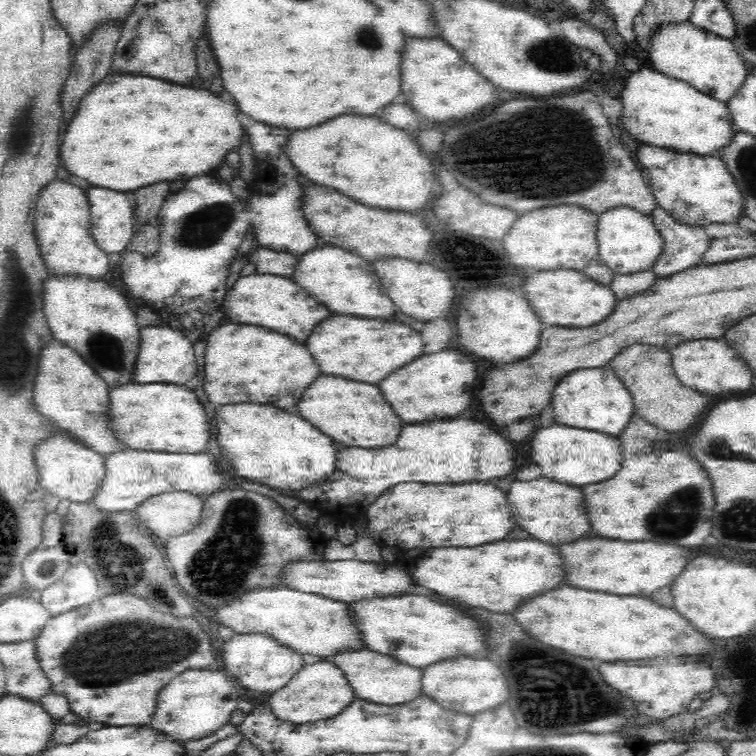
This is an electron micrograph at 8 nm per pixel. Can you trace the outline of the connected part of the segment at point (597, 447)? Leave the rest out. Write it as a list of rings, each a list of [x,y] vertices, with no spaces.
[[[552,424],[545,428],[536,426],[528,446],[532,462],[542,469],[541,476],[579,488],[614,476],[622,460],[617,437],[564,424]]]

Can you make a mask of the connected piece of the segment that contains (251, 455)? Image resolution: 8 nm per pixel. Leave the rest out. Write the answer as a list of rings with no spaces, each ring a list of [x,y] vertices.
[[[230,403],[220,406],[215,411],[214,420],[218,429],[217,441],[222,458],[232,464],[234,474],[240,478],[248,478],[253,483],[266,484],[272,489],[284,491],[304,488],[332,472],[334,442],[308,422],[300,420],[298,414],[287,413],[281,408],[266,404]]]

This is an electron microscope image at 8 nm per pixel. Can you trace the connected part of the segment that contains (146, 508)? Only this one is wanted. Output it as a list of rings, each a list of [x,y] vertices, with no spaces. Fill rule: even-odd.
[[[172,490],[148,497],[134,513],[148,534],[154,532],[160,538],[168,538],[192,528],[202,508],[201,496]]]

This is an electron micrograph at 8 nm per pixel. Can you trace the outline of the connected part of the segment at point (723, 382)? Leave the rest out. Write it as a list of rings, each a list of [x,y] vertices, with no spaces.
[[[702,338],[702,340],[682,340],[669,349],[670,362],[676,378],[684,386],[710,394],[744,392],[752,384],[752,372],[738,358],[738,354],[722,338]]]

